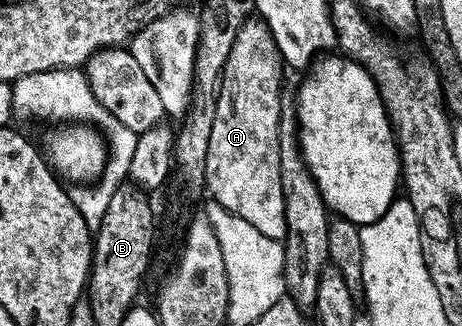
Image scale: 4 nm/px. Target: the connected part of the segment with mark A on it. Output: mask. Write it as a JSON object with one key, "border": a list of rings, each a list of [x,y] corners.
{"border":[[[257,17],[247,18],[246,23],[236,32],[236,44],[232,44],[232,52],[228,52],[228,60],[224,64],[222,87],[216,104],[216,120],[212,120],[212,136],[208,140],[205,184],[205,189],[210,190],[209,197],[219,202],[229,214],[240,216],[240,220],[248,220],[252,228],[264,232],[264,236],[272,236],[272,240],[281,243],[286,240],[278,139],[284,97],[282,70],[284,71],[284,63],[274,43],[272,32],[265,22]]]}

